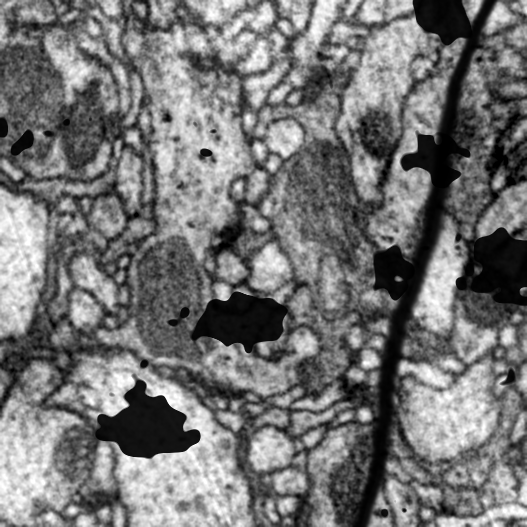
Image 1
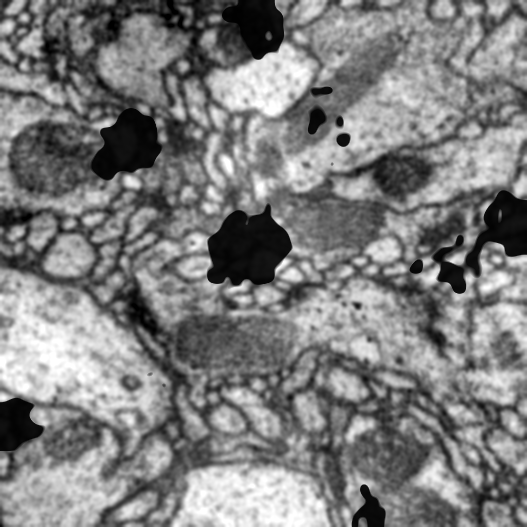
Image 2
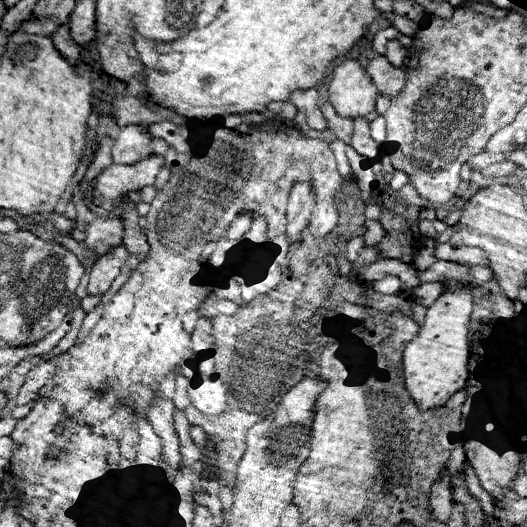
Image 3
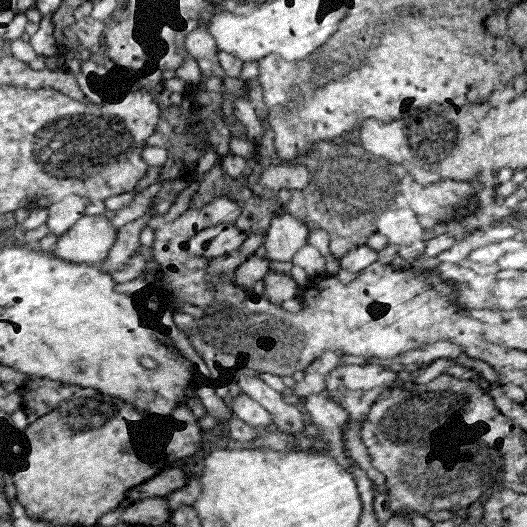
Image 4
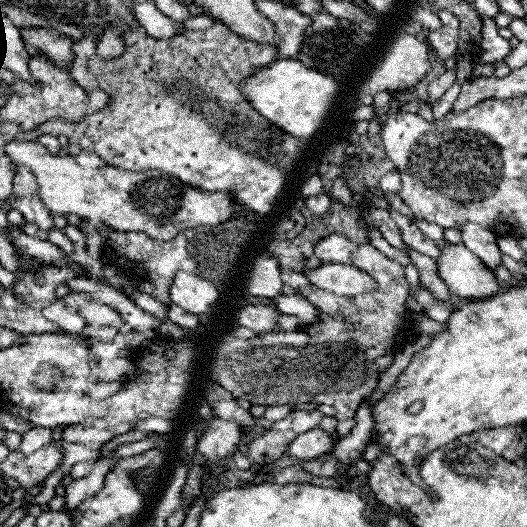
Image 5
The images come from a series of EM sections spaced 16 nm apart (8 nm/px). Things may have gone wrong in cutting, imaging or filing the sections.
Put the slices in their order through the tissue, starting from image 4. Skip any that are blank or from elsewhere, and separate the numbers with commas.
4, 5, 2, 3, 1

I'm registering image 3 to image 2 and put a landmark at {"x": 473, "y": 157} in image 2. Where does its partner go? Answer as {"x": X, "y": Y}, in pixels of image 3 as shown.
{"x": 265, "y": 511}

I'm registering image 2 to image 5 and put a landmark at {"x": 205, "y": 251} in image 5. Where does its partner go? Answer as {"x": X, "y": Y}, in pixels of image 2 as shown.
{"x": 364, "y": 220}

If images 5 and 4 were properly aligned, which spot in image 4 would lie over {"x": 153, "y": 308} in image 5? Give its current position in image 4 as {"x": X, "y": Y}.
{"x": 438, "y": 246}

